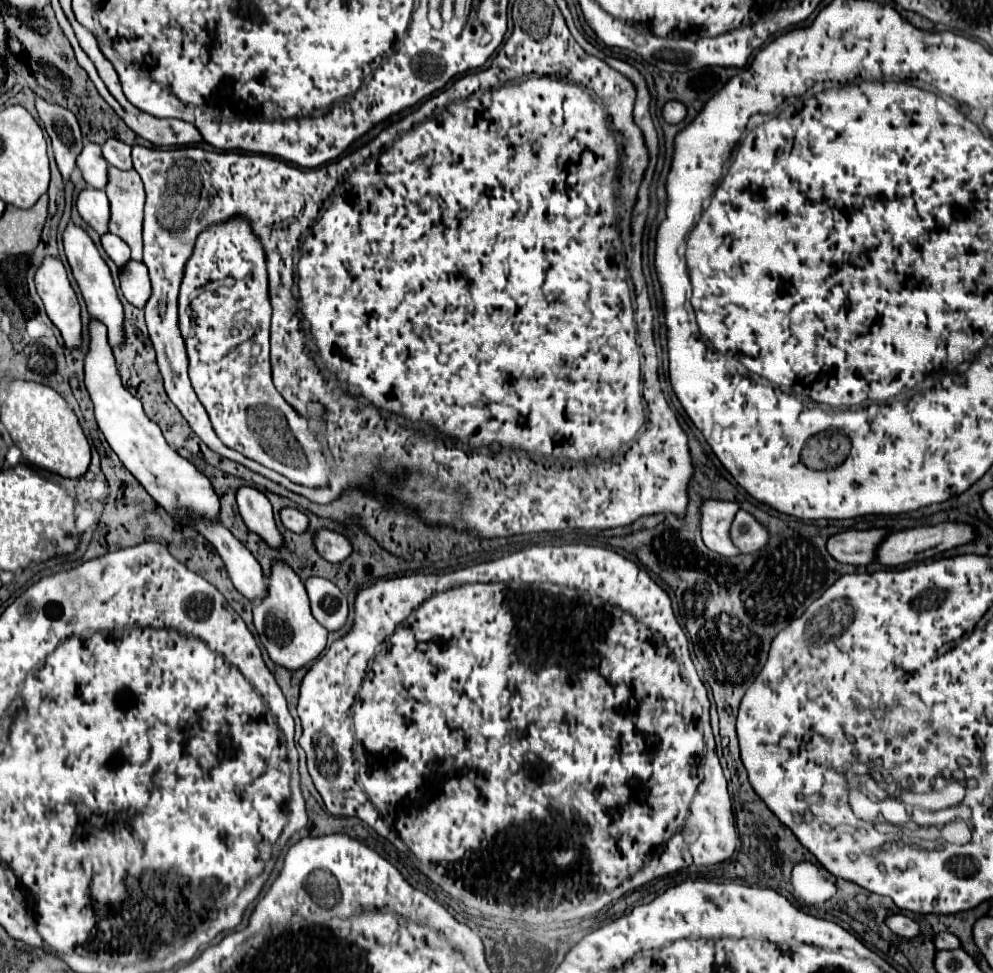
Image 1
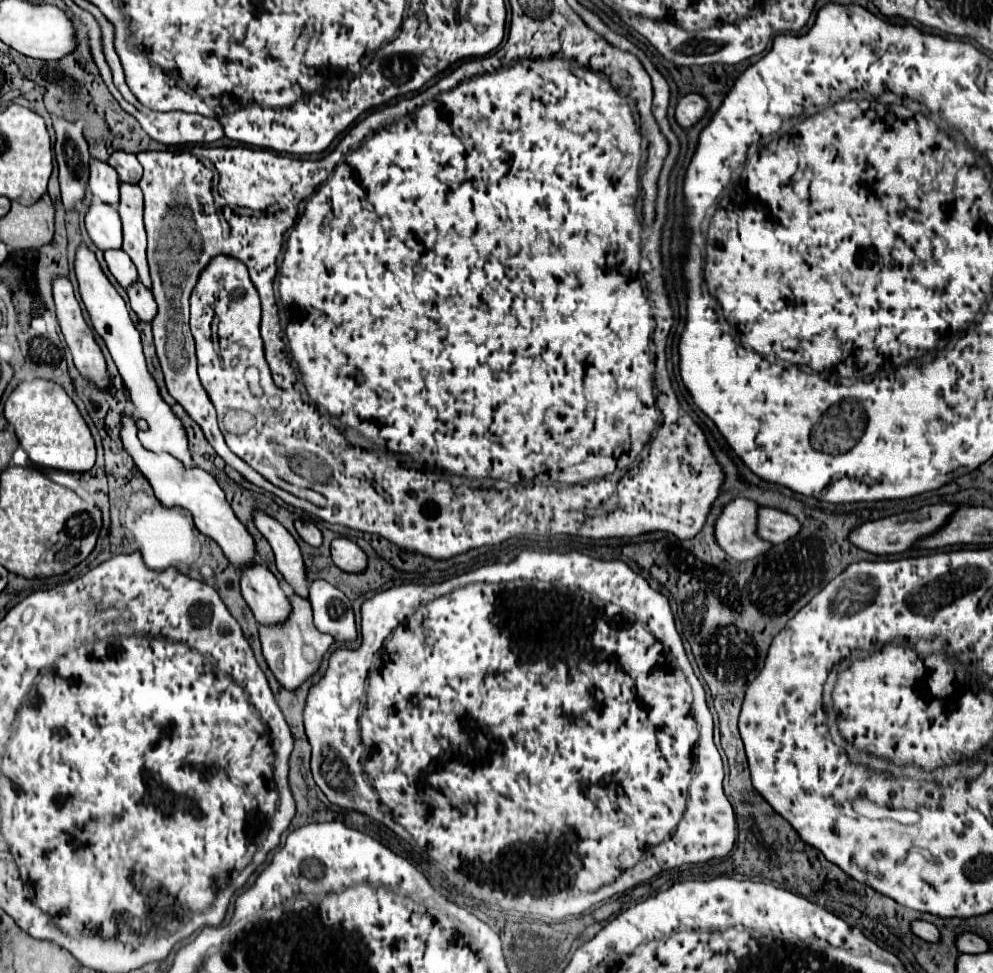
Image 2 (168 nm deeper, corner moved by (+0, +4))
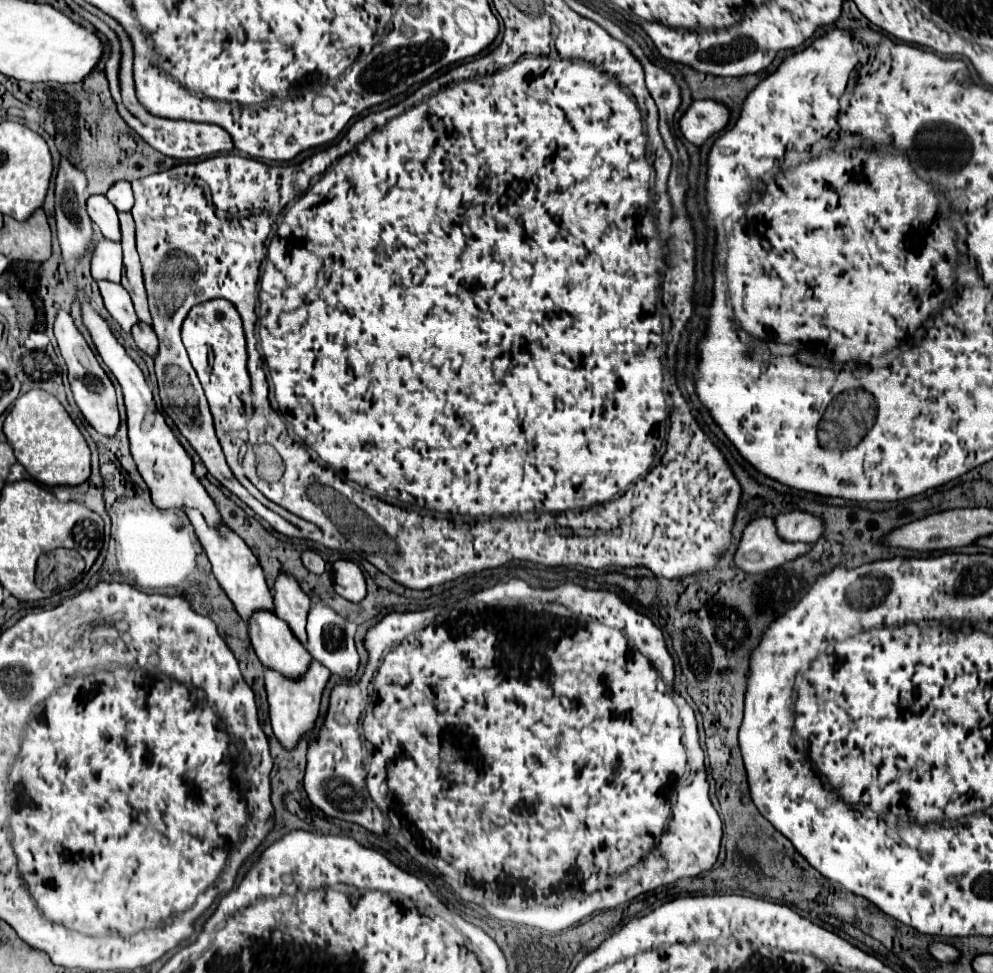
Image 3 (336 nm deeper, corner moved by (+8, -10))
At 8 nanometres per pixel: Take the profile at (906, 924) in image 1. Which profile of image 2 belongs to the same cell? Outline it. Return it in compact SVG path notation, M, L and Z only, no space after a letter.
M914 920L914 922L910 924L910 930L912 930L918 938L922 938L922 940L926 940L926 942L938 942L938 938L940 938L938 928L936 928L934 924L930 924L930 922L924 922L924 920Z

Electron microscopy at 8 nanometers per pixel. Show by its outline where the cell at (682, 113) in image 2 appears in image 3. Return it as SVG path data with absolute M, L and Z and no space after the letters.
M696 100L680 118L680 130L684 138L696 146L702 146L710 136L724 130L730 120L730 110L716 100Z

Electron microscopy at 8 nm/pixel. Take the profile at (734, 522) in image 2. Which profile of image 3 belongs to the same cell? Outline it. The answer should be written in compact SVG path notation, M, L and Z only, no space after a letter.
M764 516L746 526L734 560L744 572L760 574L804 556L804 552L810 552L812 546L814 542L784 542L776 532L774 518Z

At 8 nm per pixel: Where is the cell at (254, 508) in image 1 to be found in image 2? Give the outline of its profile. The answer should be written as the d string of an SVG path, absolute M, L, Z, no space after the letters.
M254 510L252 514L256 528L260 534L268 540L272 546L272 552L276 556L276 568L286 578L286 582L294 588L296 594L308 596L308 584L306 584L306 572L300 548L294 540L294 536L272 516L268 516L262 510Z

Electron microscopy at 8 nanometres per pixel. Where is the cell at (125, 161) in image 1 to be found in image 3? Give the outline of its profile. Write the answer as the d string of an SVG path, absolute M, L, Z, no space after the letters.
M116 182L106 198L116 206L118 212L130 212L132 210L132 204L134 204L134 196L132 196L132 188L130 188L130 182Z

